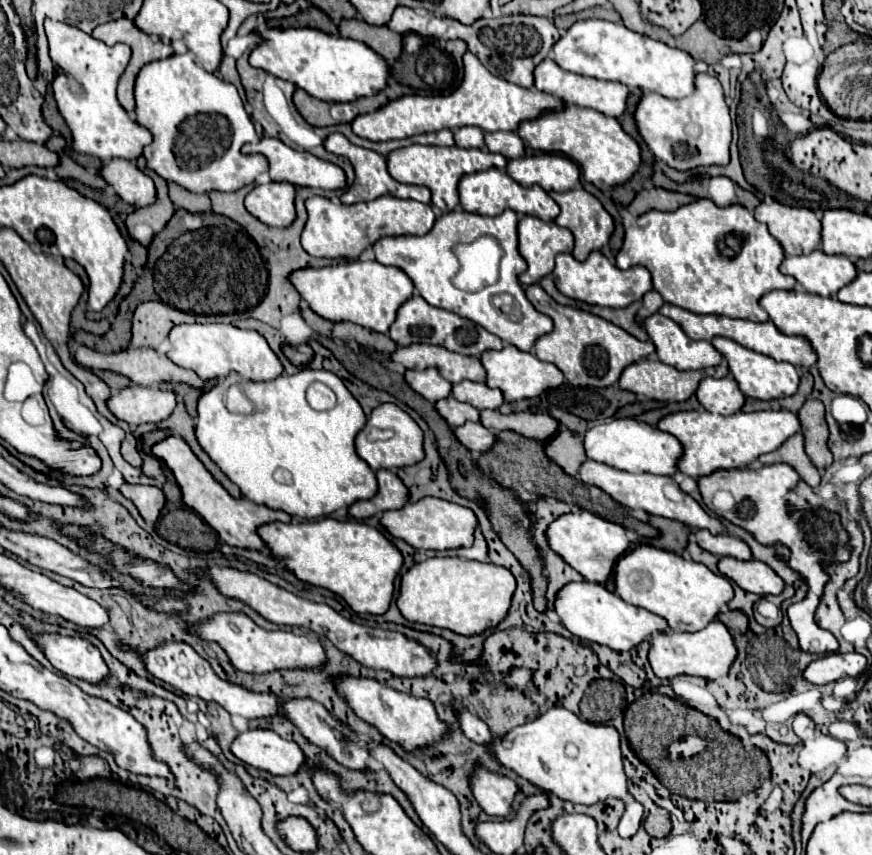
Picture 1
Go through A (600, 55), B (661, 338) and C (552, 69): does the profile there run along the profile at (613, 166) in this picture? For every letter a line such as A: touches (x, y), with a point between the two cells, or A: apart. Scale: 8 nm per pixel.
A: apart
B: apart
C: touches (592, 109)

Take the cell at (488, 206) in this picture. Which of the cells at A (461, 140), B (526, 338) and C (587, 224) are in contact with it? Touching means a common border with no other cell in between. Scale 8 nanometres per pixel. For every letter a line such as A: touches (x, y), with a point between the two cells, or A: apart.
A: apart
B: touches (487, 215)
C: touches (556, 203)

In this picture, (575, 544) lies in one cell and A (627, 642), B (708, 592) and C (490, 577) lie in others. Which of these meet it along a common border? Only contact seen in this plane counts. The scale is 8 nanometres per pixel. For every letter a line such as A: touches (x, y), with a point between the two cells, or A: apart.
A: touches (593, 581)
B: touches (618, 558)
C: apart

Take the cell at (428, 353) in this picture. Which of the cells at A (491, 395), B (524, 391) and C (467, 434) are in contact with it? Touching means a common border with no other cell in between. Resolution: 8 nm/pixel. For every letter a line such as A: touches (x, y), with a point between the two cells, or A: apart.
A: touches (469, 380)
B: touches (483, 368)
C: apart

